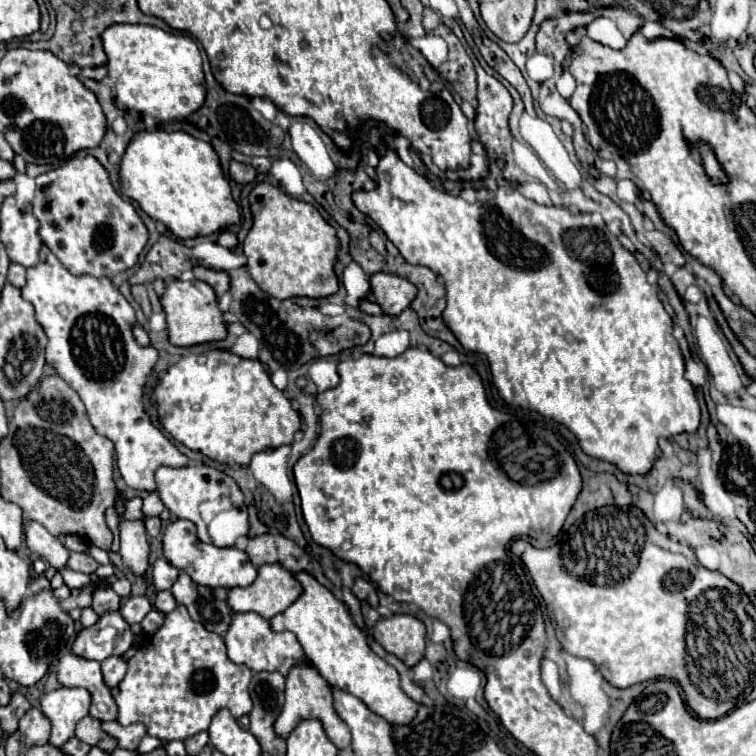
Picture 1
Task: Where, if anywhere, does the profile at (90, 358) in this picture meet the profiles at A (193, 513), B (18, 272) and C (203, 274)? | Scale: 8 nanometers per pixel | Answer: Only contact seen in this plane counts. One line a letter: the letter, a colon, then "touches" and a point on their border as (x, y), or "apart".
A: touches (166, 465)
B: touches (25, 279)
C: apart

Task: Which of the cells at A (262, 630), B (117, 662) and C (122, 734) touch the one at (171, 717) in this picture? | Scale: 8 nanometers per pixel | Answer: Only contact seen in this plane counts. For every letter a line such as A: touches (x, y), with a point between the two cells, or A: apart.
A: touches (231, 659)
B: touches (124, 674)
C: touches (133, 722)

